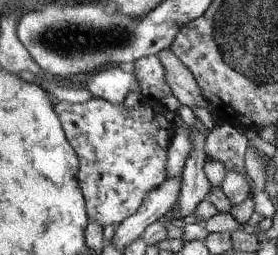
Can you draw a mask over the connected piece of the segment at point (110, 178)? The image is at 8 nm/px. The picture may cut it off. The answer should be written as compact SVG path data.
M93 97L91 101L84 104L71 103L67 102L66 100L60 101L60 103L57 103L56 105L56 112L57 115L60 115L65 135L67 135L67 138L74 147L74 150L78 155L78 159L80 160L79 184L83 191L84 198L87 200L88 223L99 223L99 225L101 225L103 228L107 227L107 225L118 226L121 222L125 221L133 214L136 214L137 210L139 210L143 203L147 200L147 195L161 186L166 179L168 147L170 146L170 139L172 138L173 133L176 131L164 117L166 109L163 107L160 101L153 98L144 99L143 105L135 109L129 109L121 106L114 106L112 103L109 103L108 100Z

